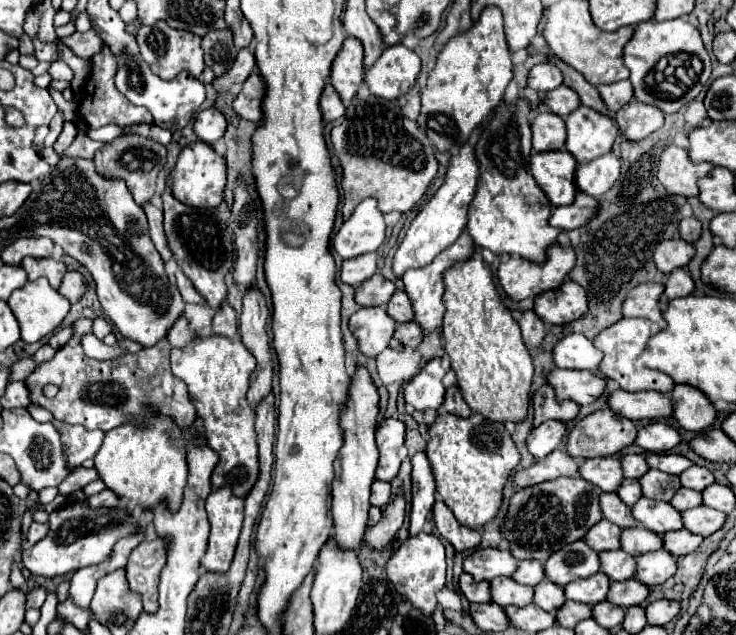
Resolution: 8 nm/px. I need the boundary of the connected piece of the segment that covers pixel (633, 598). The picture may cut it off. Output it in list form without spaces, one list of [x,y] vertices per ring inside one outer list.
[[[628,578],[624,582],[610,582],[610,590],[608,590],[608,602],[628,608],[628,606],[638,606],[646,600],[648,596],[648,588],[642,586],[636,578]]]

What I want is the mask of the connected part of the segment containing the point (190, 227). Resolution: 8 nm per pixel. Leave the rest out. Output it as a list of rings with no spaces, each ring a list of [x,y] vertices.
[[[170,190],[164,192],[164,232],[168,246],[178,262],[180,270],[188,276],[192,286],[200,292],[200,296],[208,302],[210,308],[218,308],[226,298],[224,276],[234,266],[234,248],[232,238],[224,226],[224,222],[216,216],[216,210],[192,208],[178,202]]]

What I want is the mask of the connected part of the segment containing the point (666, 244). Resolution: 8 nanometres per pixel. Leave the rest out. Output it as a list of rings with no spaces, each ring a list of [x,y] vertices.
[[[670,238],[670,240],[662,240],[656,250],[654,250],[654,264],[660,272],[670,274],[676,268],[684,268],[688,266],[688,262],[694,256],[694,246],[684,242],[682,238]]]

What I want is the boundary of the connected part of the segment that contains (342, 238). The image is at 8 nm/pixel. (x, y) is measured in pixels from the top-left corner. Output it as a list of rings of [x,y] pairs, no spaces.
[[[366,198],[334,236],[334,250],[342,258],[356,258],[360,254],[374,252],[384,242],[384,232],[386,224],[376,206],[376,198]]]

